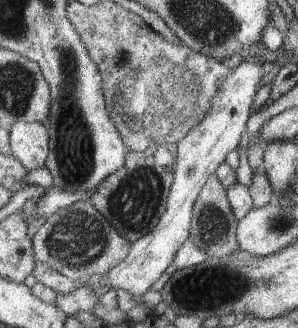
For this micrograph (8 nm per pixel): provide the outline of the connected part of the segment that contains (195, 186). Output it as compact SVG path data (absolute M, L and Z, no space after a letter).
M245 60L232 70L233 74L225 78L221 90L213 98L213 108L209 110L204 122L177 143L178 156L168 199L168 211L153 232L133 243L132 252L121 264L109 270L105 277L98 279L98 282L105 284L107 288L126 290L133 297L147 294L151 286L165 274L165 270L174 264L177 252L191 239L195 204L208 181L216 175L229 154L240 145L245 130L248 130L248 122L253 116L253 104L259 84L263 80L263 74L267 73L266 68L257 60Z

